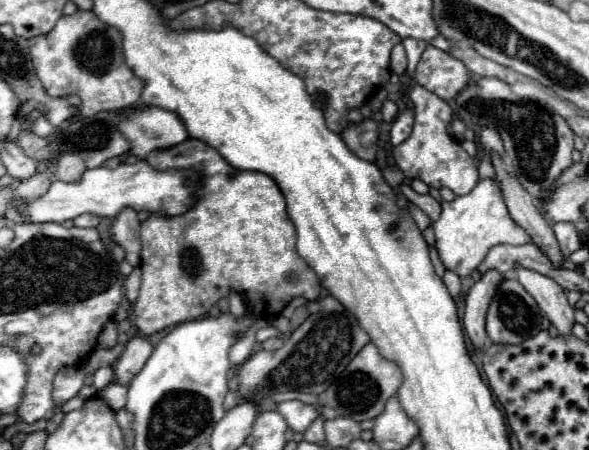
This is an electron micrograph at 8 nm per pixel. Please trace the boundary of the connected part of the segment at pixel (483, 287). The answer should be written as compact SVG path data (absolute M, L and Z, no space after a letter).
M491 270L487 274L483 274L483 278L479 282L475 282L467 294L465 300L465 314L463 314L463 328L467 332L467 336L473 342L475 350L481 350L487 342L487 332L485 332L485 314L487 314L487 306L489 300L495 294L497 284L503 280L503 274Z

